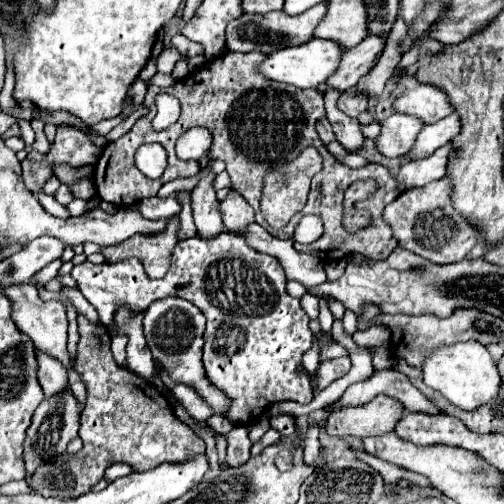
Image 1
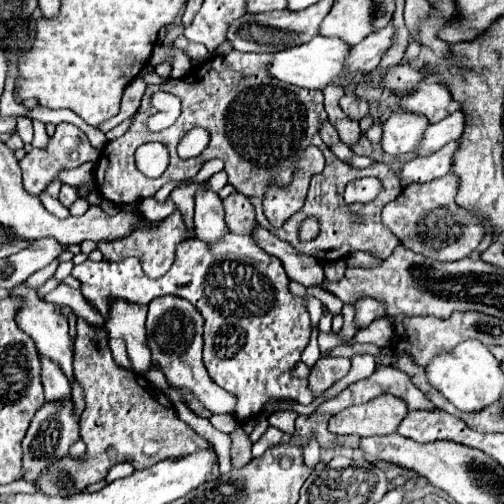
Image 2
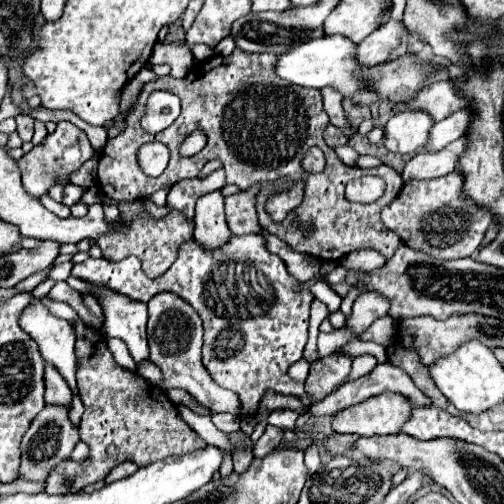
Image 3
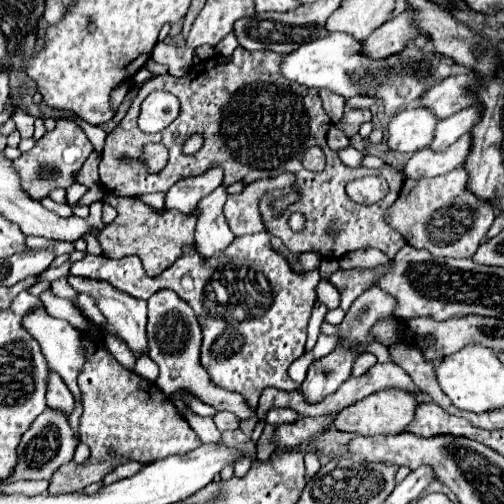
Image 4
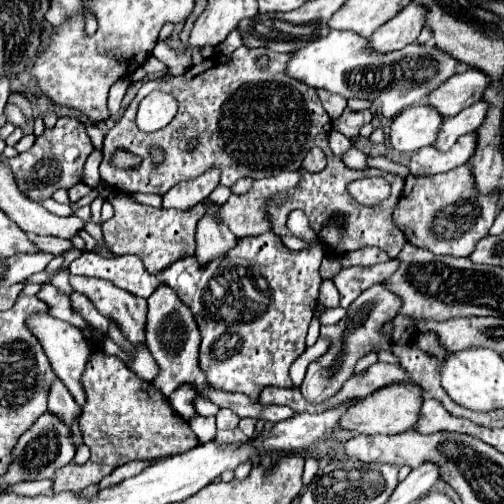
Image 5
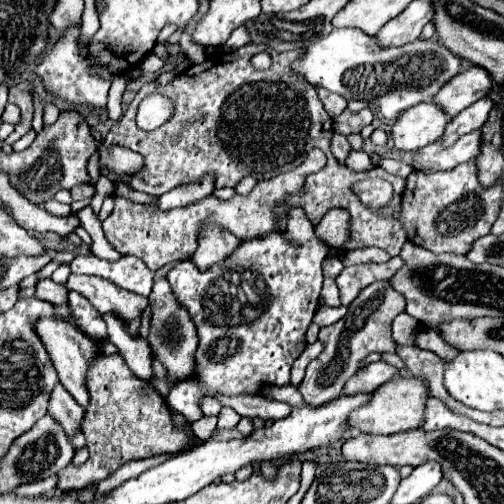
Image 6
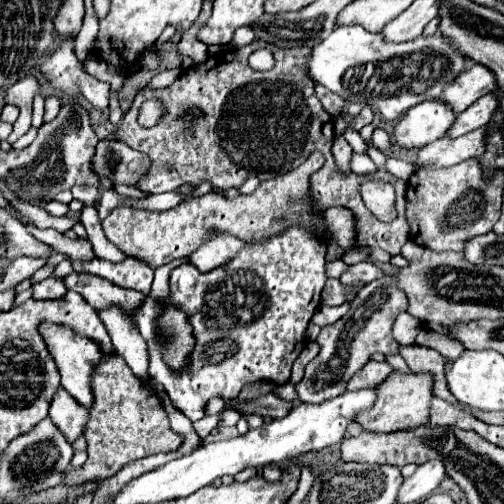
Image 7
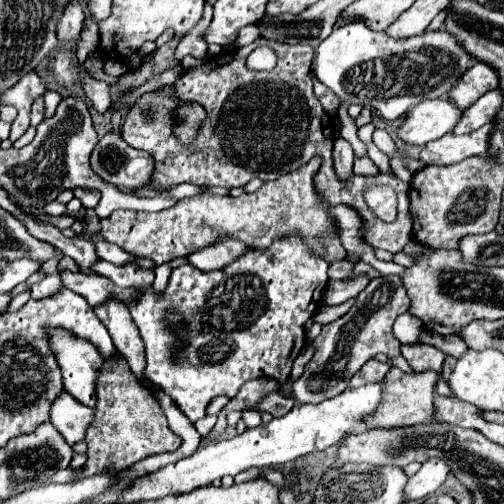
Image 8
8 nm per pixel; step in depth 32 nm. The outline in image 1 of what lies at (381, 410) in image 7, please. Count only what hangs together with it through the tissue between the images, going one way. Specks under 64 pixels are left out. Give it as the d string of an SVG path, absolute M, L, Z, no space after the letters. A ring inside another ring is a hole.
M376 396L368 404L362 406L348 406L332 412L326 420L326 434L330 436L382 436L394 432L396 422L400 420L404 406L390 396Z

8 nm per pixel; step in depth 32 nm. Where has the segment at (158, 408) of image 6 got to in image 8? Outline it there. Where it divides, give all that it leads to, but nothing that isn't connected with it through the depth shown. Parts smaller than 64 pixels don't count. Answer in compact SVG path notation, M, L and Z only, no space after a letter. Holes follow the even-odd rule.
M118 358L112 360L112 364L104 360L104 368L96 378L94 420L86 430L86 444L88 460L82 468L82 474L74 480L104 472L118 472L158 452L174 452L182 444L182 438L168 428L168 420L156 396L146 390L144 384L132 374L130 366Z

